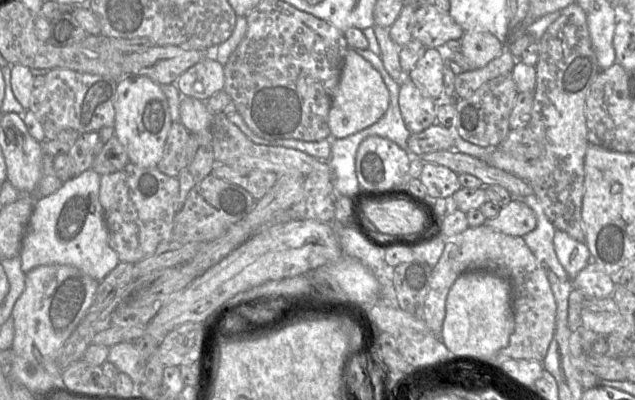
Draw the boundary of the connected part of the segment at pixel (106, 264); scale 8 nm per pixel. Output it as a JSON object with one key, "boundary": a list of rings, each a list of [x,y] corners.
{"boundary":[[[88,169],[64,182],[55,193],[34,199],[34,210],[19,255],[21,269],[25,274],[41,265],[71,265],[100,282],[118,265],[119,258],[108,244],[108,229],[99,201],[100,180],[100,174]]]}

